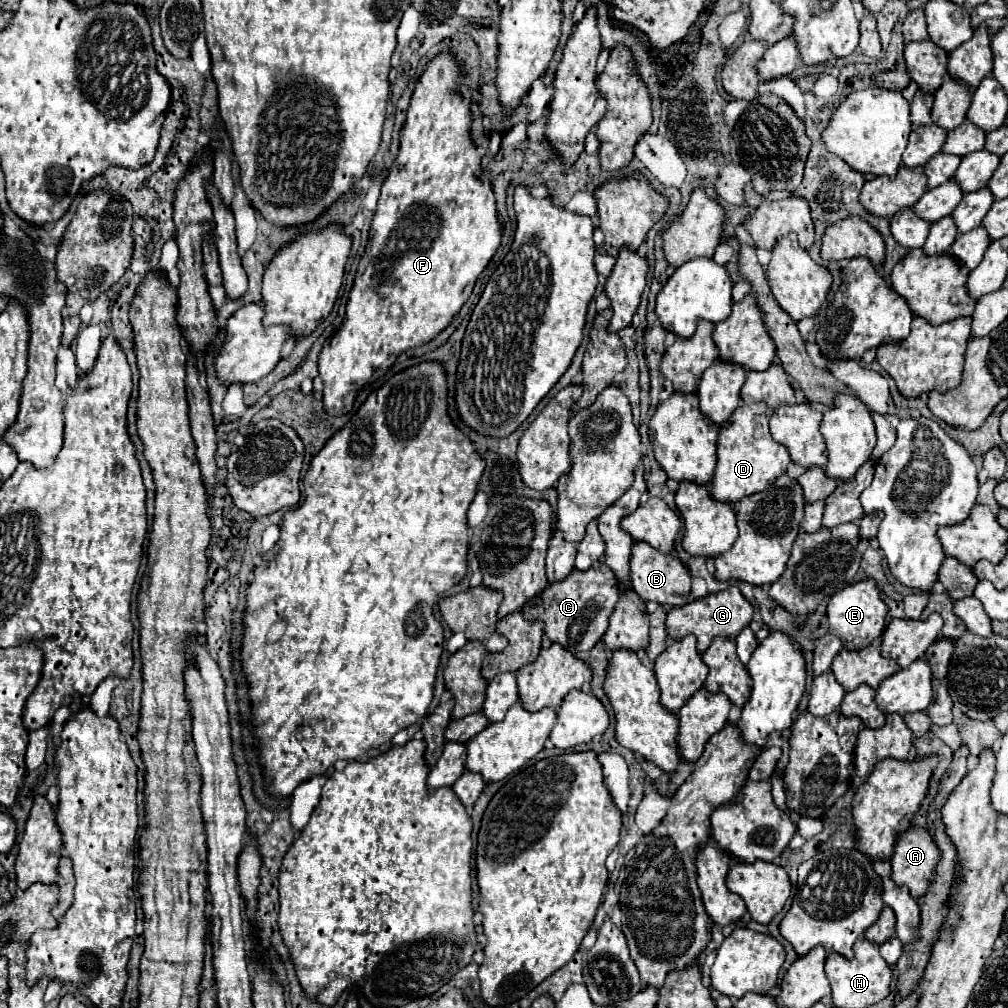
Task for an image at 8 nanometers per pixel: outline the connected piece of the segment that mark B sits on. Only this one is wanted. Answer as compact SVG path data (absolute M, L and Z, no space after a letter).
M636 542L630 558L630 570L632 588L646 602L658 602L662 606L682 606L690 600L690 572L678 558L662 554L646 542Z

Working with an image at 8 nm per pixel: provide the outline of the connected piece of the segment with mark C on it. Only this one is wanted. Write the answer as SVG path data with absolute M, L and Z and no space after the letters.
M594 520L586 528L586 536L578 546L578 556L576 556L578 570L574 568L562 582L550 584L542 594L534 596L522 608L528 620L542 620L544 634L552 642L560 642L562 646L568 646L570 652L590 650L590 646L602 640L604 632L608 630L608 620L612 616L612 610L616 608L616 602L620 598L620 588L614 572L606 566L604 560L598 560L602 558L602 554L604 554L604 540L598 532L598 522Z

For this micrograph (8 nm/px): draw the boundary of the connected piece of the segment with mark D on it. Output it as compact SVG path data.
M764 402L742 404L728 422L720 426L718 434L718 464L712 478L712 496L720 502L738 502L744 496L750 496L762 486L768 486L778 474L786 470L790 454L786 446L778 444L768 428L768 408Z

